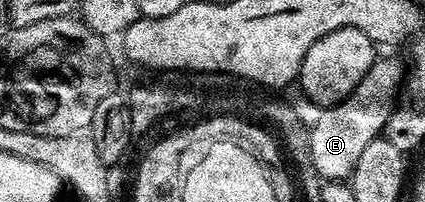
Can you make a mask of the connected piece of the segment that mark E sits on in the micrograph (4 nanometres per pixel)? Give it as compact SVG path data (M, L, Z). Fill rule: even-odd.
M379 57L339 104L323 107L320 122L310 129L312 162L323 181L346 182L354 175L356 164L360 162L368 142L383 135L388 118L395 110L405 77L405 63L396 58Z

